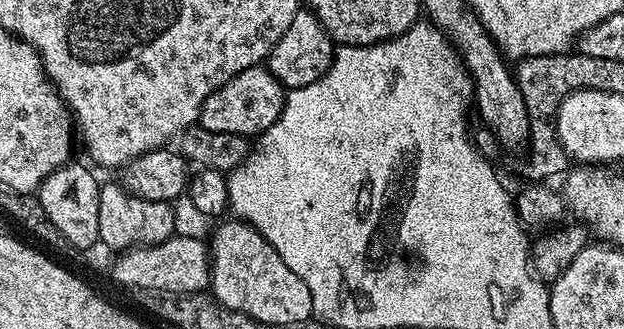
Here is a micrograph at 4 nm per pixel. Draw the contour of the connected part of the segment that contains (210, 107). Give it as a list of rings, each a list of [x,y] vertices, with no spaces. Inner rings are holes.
[[[266,64],[254,65],[229,79],[229,83],[217,87],[217,91],[205,99],[198,124],[209,131],[251,139],[277,123],[283,110],[284,96],[283,85],[267,70]]]

